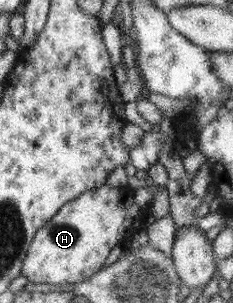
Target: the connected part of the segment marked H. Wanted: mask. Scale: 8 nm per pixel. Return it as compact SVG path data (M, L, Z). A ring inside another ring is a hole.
M104 183L96 189L80 194L78 198L64 204L46 226L38 229L24 257L21 274L34 284L68 284L86 280L104 266L104 260L110 256L114 246L129 248L133 235L146 229L147 215L148 209L140 208L134 202L134 190L130 185L110 188Z

